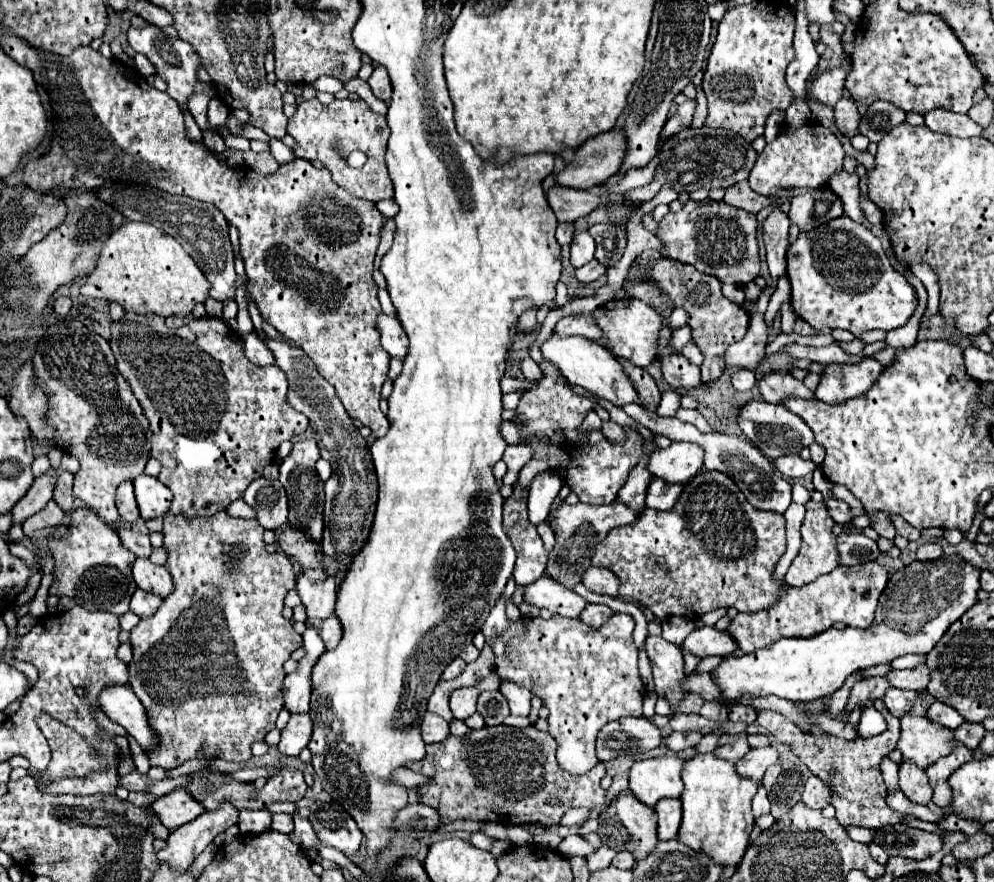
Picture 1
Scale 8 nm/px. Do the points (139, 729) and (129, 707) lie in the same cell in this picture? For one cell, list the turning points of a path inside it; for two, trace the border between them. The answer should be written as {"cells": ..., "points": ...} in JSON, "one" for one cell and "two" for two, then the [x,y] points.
{"cells":"one","points":[[135,718]]}

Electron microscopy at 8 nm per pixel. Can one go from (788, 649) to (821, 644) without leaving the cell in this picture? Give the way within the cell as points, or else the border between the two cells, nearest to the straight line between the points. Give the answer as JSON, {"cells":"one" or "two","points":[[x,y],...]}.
{"cells":"one","points":[[788,648]]}

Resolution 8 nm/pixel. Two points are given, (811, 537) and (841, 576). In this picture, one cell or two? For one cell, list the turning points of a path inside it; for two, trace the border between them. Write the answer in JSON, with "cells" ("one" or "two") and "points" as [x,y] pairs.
{"cells":"two","points":[[782,583],[791,586],[802,586],[815,581],[822,575],[831,573],[839,566]]}

